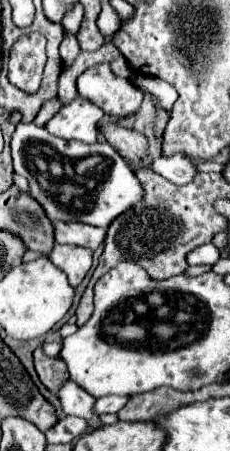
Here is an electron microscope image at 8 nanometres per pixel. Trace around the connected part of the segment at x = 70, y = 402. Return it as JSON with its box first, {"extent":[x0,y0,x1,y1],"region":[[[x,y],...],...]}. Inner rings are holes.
{"extent":[56,380,102,428],"region":[[[66,380],[60,390],[56,392],[58,400],[60,400],[60,406],[66,414],[72,414],[72,416],[82,416],[90,422],[90,428],[98,428],[102,426],[100,418],[92,412],[92,404],[94,404],[94,398],[84,392],[80,386],[76,386],[76,382],[72,380]]]}

